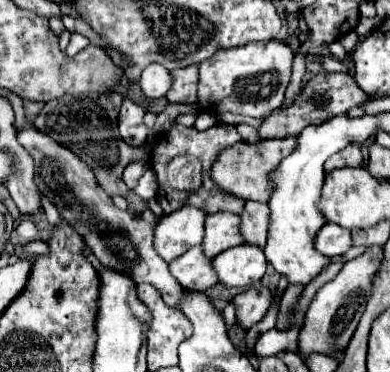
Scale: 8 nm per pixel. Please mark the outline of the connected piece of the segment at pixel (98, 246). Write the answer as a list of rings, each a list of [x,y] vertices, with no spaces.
[[[27,125],[23,131],[19,131],[17,139],[35,159],[37,189],[47,195],[49,201],[59,209],[61,217],[71,227],[75,227],[79,235],[83,235],[87,247],[95,253],[95,257],[101,263],[109,263],[109,267],[125,271],[125,275],[133,275],[135,283],[153,285],[155,289],[159,289],[163,301],[169,307],[179,309],[185,299],[185,289],[177,283],[177,279],[173,279],[167,263],[157,255],[157,251],[153,251],[153,223],[157,221],[157,217],[149,209],[149,205],[145,203],[141,219],[133,219],[129,211],[117,209],[111,197],[97,187],[93,171],[89,171],[89,167],[85,167],[85,163],[81,163],[81,159],[73,155],[73,151],[61,147],[59,143],[53,143],[53,139],[35,131],[33,125]]]

